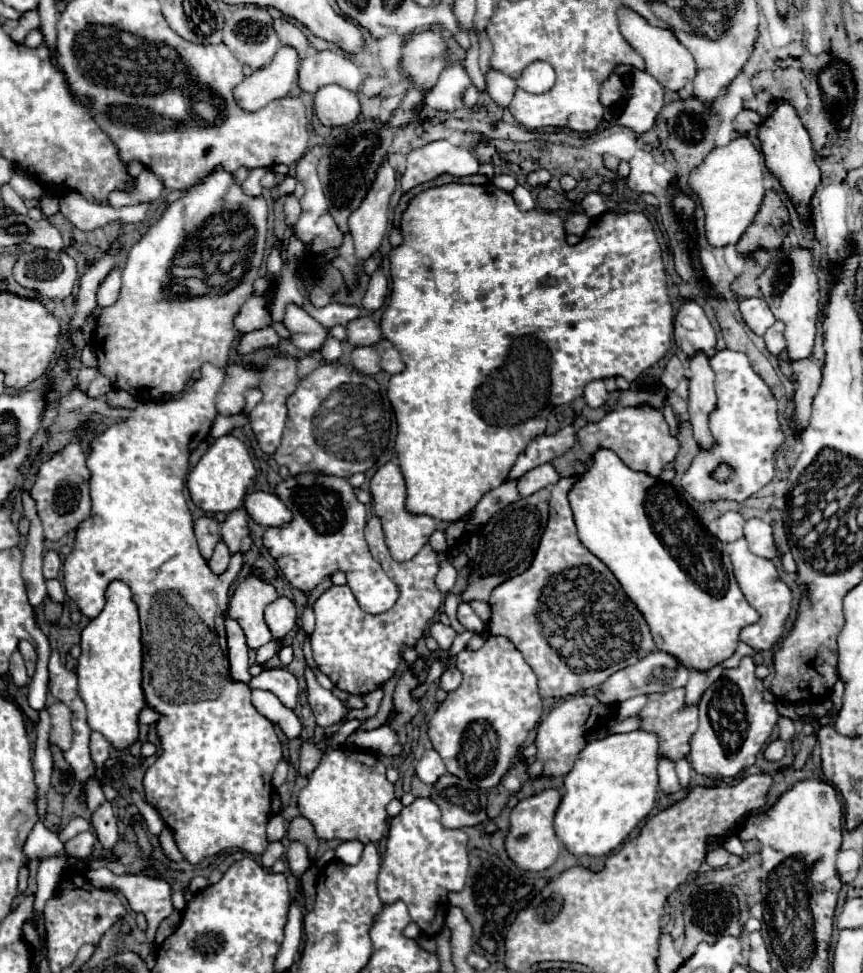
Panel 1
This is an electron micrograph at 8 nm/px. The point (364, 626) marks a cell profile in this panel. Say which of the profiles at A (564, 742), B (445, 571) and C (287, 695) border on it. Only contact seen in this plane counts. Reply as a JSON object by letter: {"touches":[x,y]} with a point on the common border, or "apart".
{"A":"apart","B":{"touches":[435,582]},"C":"apart"}

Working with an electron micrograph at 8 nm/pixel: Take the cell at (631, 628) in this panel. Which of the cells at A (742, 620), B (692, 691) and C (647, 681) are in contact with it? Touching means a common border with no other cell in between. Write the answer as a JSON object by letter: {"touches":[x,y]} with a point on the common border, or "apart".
{"A":{"touches":[576,526]},"B":"apart","C":{"touches":[626,666]}}

